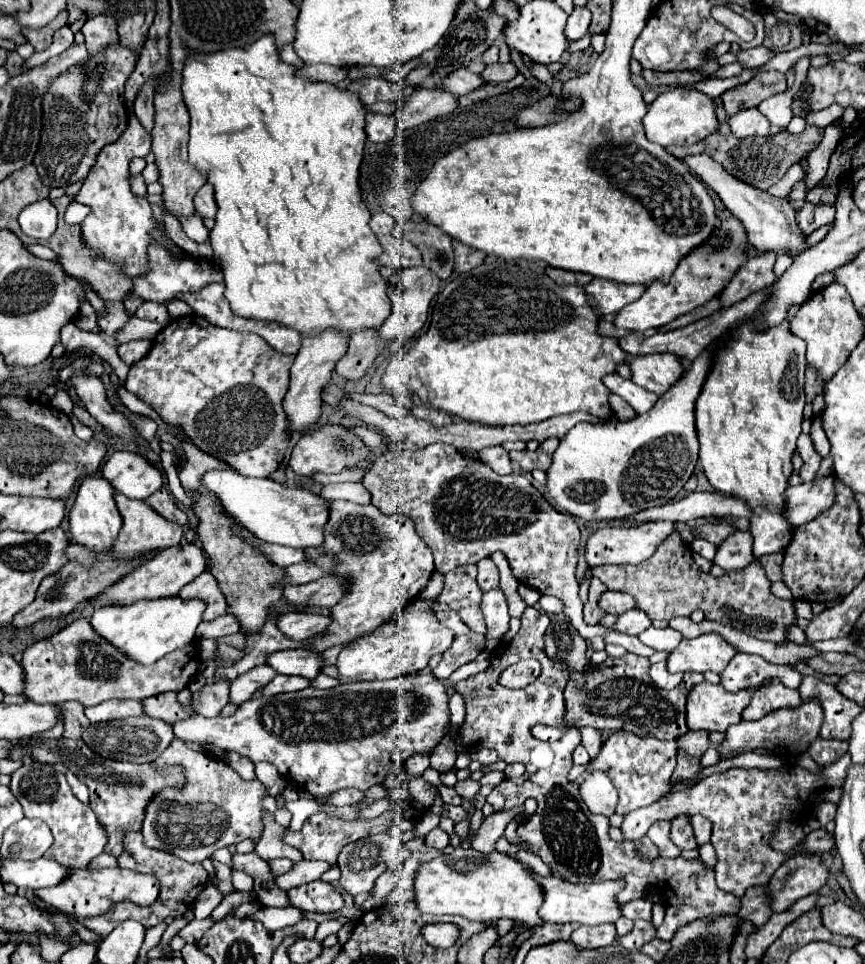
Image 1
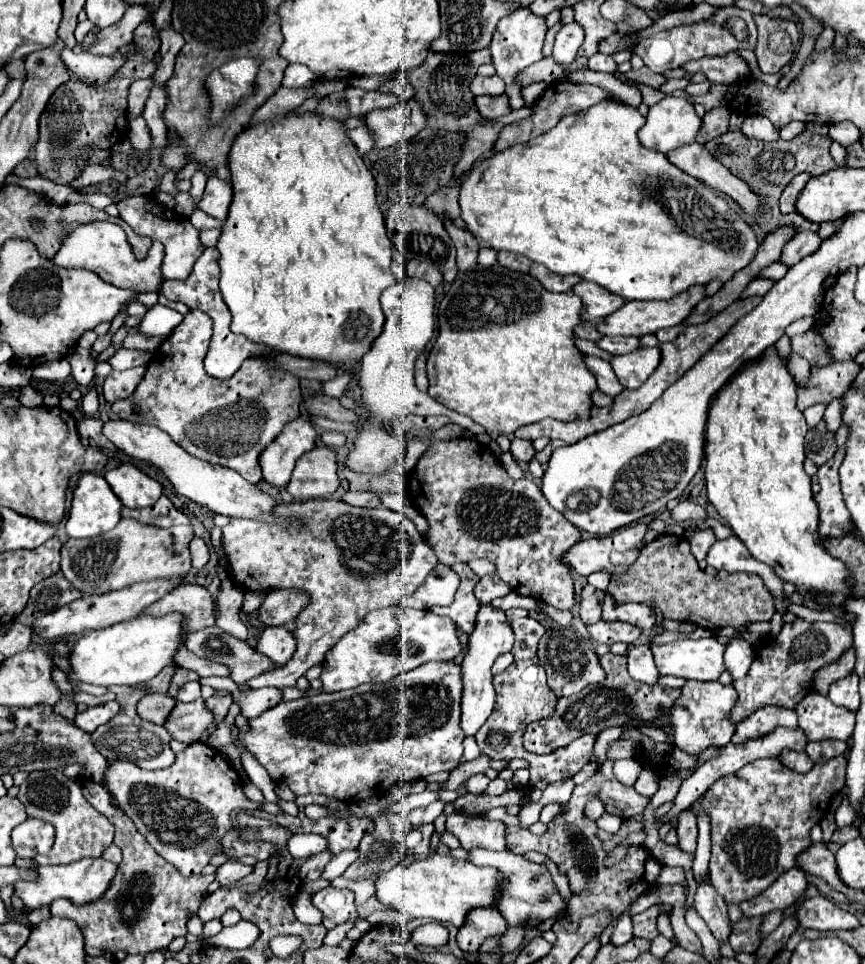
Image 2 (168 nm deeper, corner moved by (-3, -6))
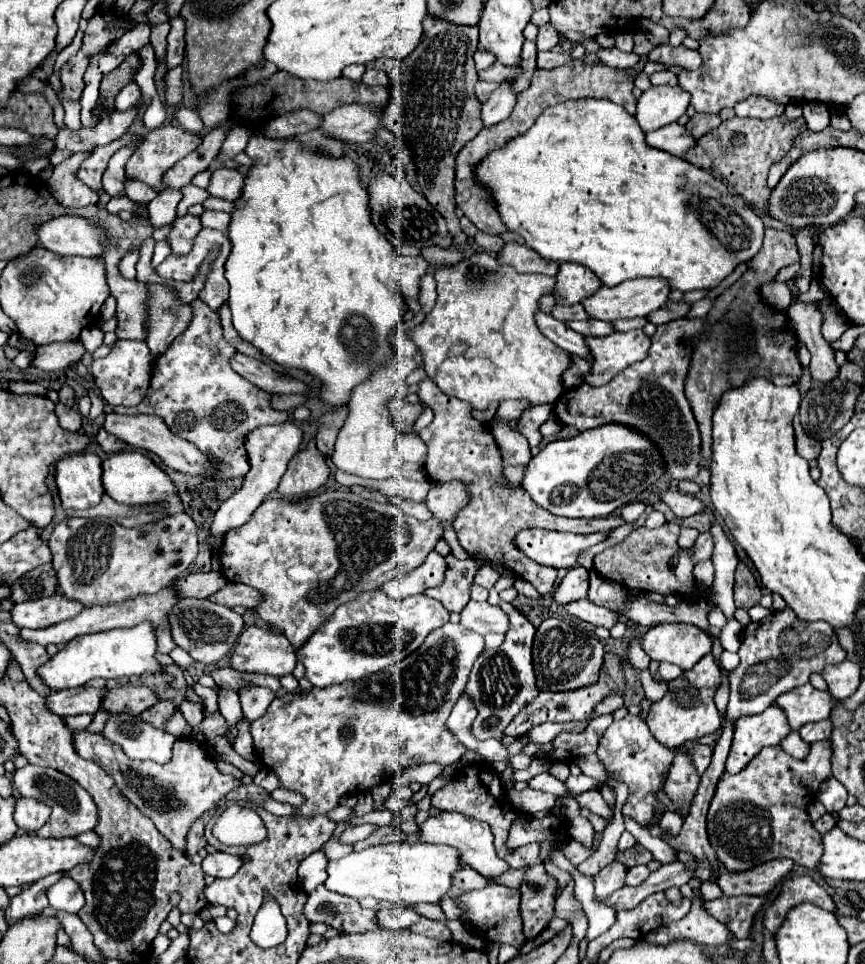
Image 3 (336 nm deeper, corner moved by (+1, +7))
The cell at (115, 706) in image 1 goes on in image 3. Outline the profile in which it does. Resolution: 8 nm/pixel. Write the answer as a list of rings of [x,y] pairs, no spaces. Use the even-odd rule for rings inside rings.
[[[92,686],[60,690],[52,692],[52,696],[46,698],[46,706],[50,708],[50,712],[58,714],[60,718],[78,716],[78,714],[94,716],[100,710],[106,692],[108,688],[92,688]]]

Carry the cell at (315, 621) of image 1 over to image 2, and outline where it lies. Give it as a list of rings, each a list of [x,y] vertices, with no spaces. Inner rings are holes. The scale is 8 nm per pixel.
[[[266,627],[258,639],[256,649],[258,653],[270,657],[270,661],[274,663],[274,669],[278,669],[286,665],[288,659],[294,655],[296,639],[292,637],[292,631],[284,627]]]

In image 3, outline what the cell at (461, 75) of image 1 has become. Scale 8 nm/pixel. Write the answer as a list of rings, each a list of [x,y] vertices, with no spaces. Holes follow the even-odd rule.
[[[498,60],[492,66],[488,66],[486,70],[478,72],[478,78],[486,80],[486,82],[500,82],[500,80],[506,80],[508,76],[512,76],[512,72],[508,72],[508,68],[504,68]]]

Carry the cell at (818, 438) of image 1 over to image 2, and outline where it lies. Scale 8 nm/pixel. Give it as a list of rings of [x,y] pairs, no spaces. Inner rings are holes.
[[[836,399],[836,401],[832,401],[832,403],[826,407],[824,419],[826,419],[830,431],[836,431],[836,429],[842,425],[842,411],[844,411],[842,399]]]

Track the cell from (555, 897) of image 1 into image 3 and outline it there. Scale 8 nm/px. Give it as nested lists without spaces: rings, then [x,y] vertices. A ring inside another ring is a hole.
[[[442,812],[438,818],[430,816],[422,826],[420,826],[420,836],[424,842],[430,844],[446,844],[446,846],[454,846],[462,856],[464,856],[464,864],[468,864],[470,868],[474,868],[476,872],[480,872],[484,878],[496,878],[502,876],[502,872],[506,872],[510,866],[496,854],[494,850],[494,836],[492,830],[488,828],[488,824],[466,816],[466,814],[456,814],[456,812]]]

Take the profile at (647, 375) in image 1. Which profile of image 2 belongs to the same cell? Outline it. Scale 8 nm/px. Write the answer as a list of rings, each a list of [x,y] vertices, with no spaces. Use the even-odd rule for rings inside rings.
[[[640,347],[626,355],[614,355],[610,365],[624,389],[638,389],[658,367],[660,349],[658,347]]]

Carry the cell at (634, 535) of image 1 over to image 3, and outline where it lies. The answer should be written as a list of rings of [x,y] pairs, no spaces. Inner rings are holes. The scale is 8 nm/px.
[[[524,530],[516,536],[516,546],[526,552],[528,558],[542,566],[570,568],[578,562],[578,556],[608,538],[606,532],[594,534],[572,534],[572,532],[546,532],[546,530]]]

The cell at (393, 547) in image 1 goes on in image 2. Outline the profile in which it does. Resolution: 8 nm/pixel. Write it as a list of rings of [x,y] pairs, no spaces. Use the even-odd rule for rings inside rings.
[[[310,499],[288,505],[280,503],[274,513],[290,519],[288,527],[232,519],[222,529],[228,571],[236,587],[240,585],[244,591],[254,593],[302,589],[310,597],[310,603],[296,617],[294,657],[282,669],[252,677],[246,683],[252,689],[294,687],[298,677],[324,661],[328,649],[344,633],[356,629],[370,611],[398,605],[404,595],[414,593],[424,583],[438,563],[436,553],[426,545],[414,523],[386,507],[360,509],[336,499]],[[336,543],[346,543],[346,549]]]

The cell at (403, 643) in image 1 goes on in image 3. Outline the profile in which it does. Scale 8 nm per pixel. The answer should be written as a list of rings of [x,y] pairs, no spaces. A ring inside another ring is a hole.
[[[382,590],[364,592],[356,600],[350,600],[346,604],[342,604],[340,608],[336,608],[336,612],[328,620],[328,624],[324,624],[324,628],[314,632],[314,636],[308,640],[308,644],[304,644],[304,648],[300,648],[298,660],[306,666],[306,678],[314,686],[324,688],[324,686],[346,682],[346,680],[358,680],[366,674],[380,672],[386,666],[410,656],[414,650],[420,648],[420,644],[426,640],[428,632],[444,626],[448,622],[448,618],[450,618],[450,612],[438,600],[432,600],[426,594],[416,594],[416,596],[410,596],[404,600],[392,600]]]

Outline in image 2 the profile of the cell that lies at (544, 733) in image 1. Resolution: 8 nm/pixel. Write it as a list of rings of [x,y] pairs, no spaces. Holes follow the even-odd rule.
[[[604,655],[600,657],[600,663],[606,671],[606,679],[598,685],[586,687],[576,695],[562,697],[556,703],[556,713],[548,719],[534,721],[524,731],[524,749],[532,753],[552,753],[554,749],[582,737],[584,733],[600,733],[608,727],[626,727],[632,723],[634,715],[640,715],[650,725],[656,725],[658,707],[666,709],[666,717],[670,715],[670,707],[680,695],[680,689],[668,689],[660,685],[644,685],[640,681],[634,681],[626,671],[626,657],[624,655]]]

